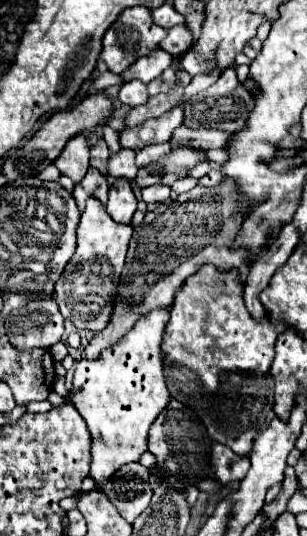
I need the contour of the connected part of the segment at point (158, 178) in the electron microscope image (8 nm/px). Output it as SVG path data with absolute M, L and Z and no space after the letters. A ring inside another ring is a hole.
M178 146L172 150L170 156L162 158L158 164L150 164L146 168L138 170L138 184L150 186L150 184L166 184L172 186L172 182L176 182L178 178L184 178L188 174L188 170L198 164L200 160L204 160L204 156L196 154L192 148L184 148Z

